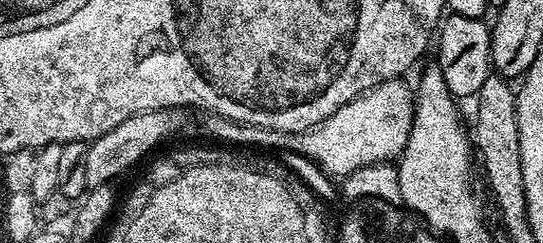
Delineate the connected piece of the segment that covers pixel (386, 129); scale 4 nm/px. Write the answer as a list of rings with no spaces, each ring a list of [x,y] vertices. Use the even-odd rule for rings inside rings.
[[[397,78],[379,84],[371,91],[352,99],[346,106],[340,107],[330,118],[324,120],[321,124],[316,124],[307,132],[282,132],[283,143],[279,149],[281,151],[290,150],[296,154],[309,157],[326,174],[334,178],[349,176],[354,170],[365,168],[368,165],[389,163],[397,159],[409,140],[415,113],[413,91],[404,82],[403,79]]]

